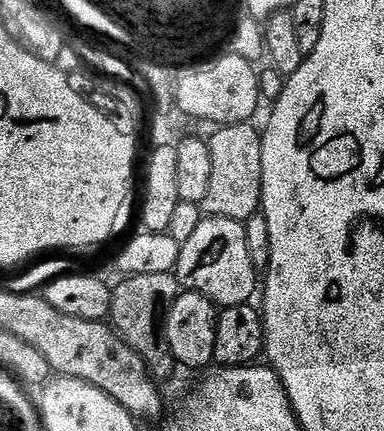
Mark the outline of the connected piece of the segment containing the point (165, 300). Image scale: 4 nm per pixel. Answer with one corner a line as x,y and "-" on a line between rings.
174,273
161,275
133,275
124,276
123,282
111,290
111,315
110,324
116,333
123,338
123,342
141,359
145,359
147,371
156,382
164,383
177,372
175,356
167,345
167,313
179,297
181,286
179,278

